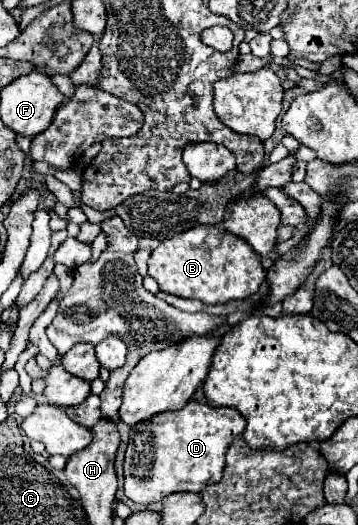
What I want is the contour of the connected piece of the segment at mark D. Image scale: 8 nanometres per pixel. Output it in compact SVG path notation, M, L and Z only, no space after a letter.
M189 400L183 408L155 414L149 420L137 422L129 430L129 444L125 452L125 496L139 504L151 504L163 500L173 492L201 492L209 484L219 482L225 468L225 452L229 444L243 434L247 420L229 406L213 408L197 400Z

